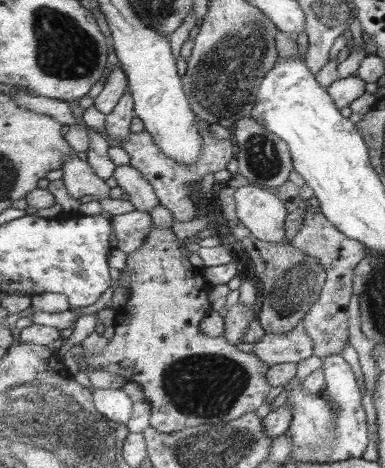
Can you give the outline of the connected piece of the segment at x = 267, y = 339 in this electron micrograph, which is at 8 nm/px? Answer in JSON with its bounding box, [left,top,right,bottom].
[254,323,315,366]

